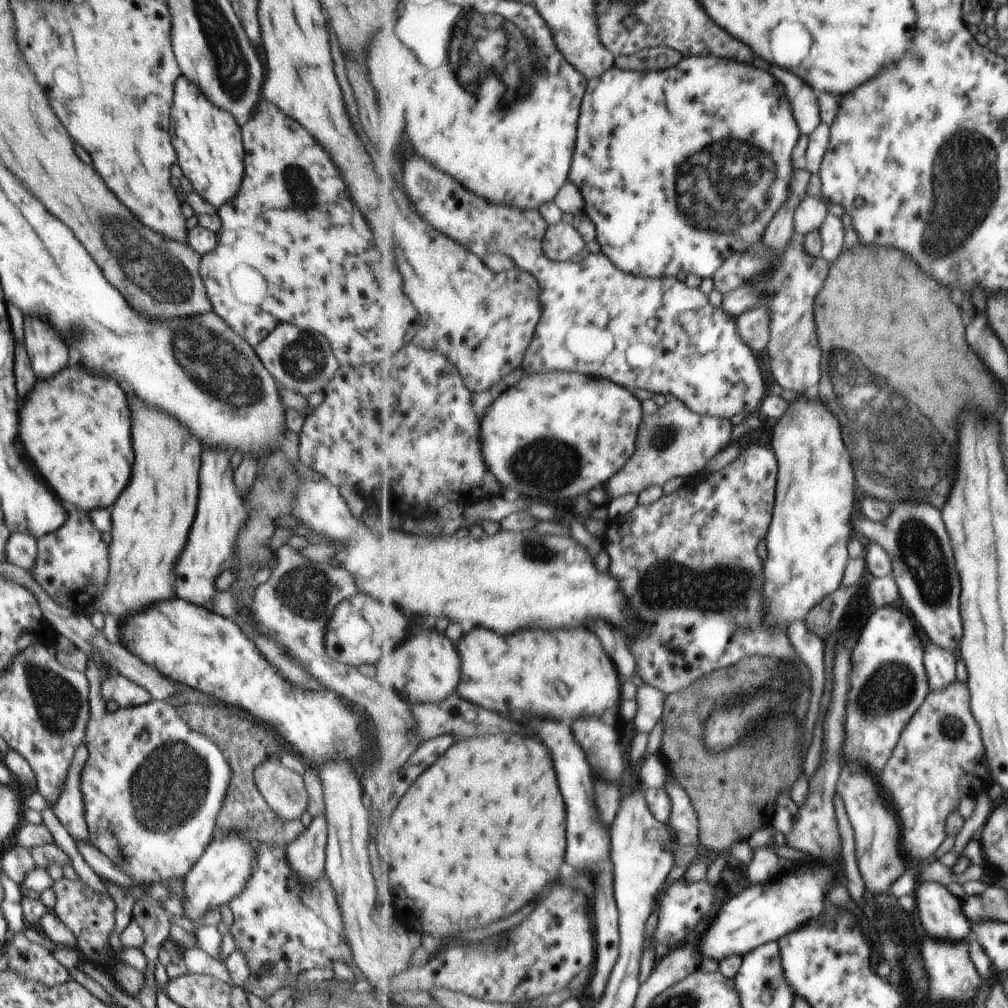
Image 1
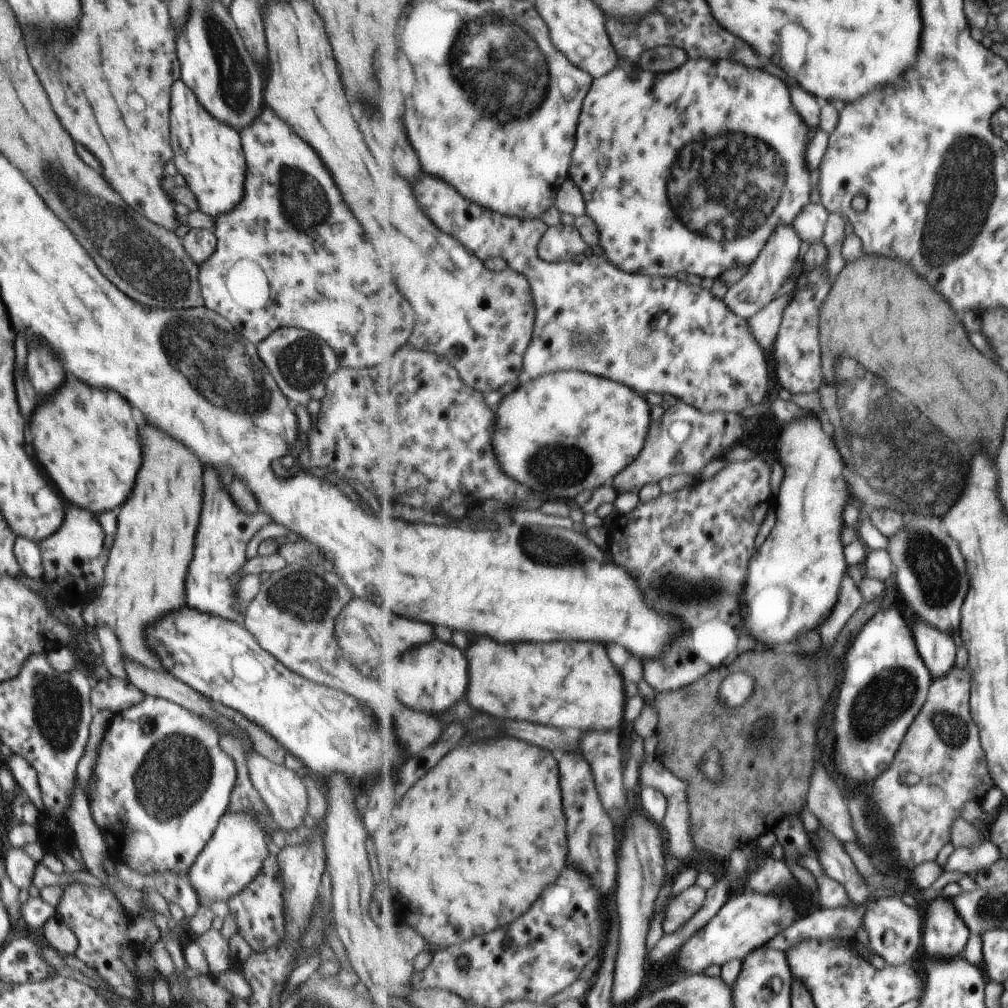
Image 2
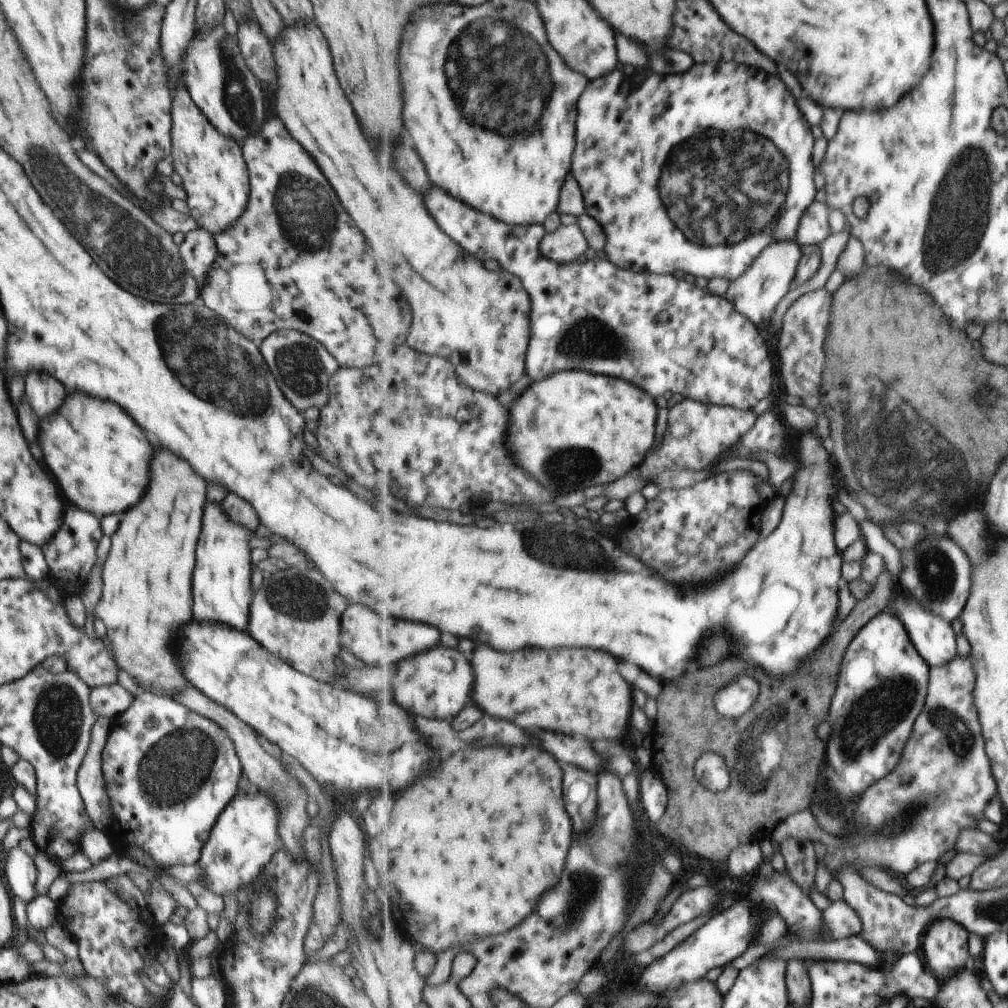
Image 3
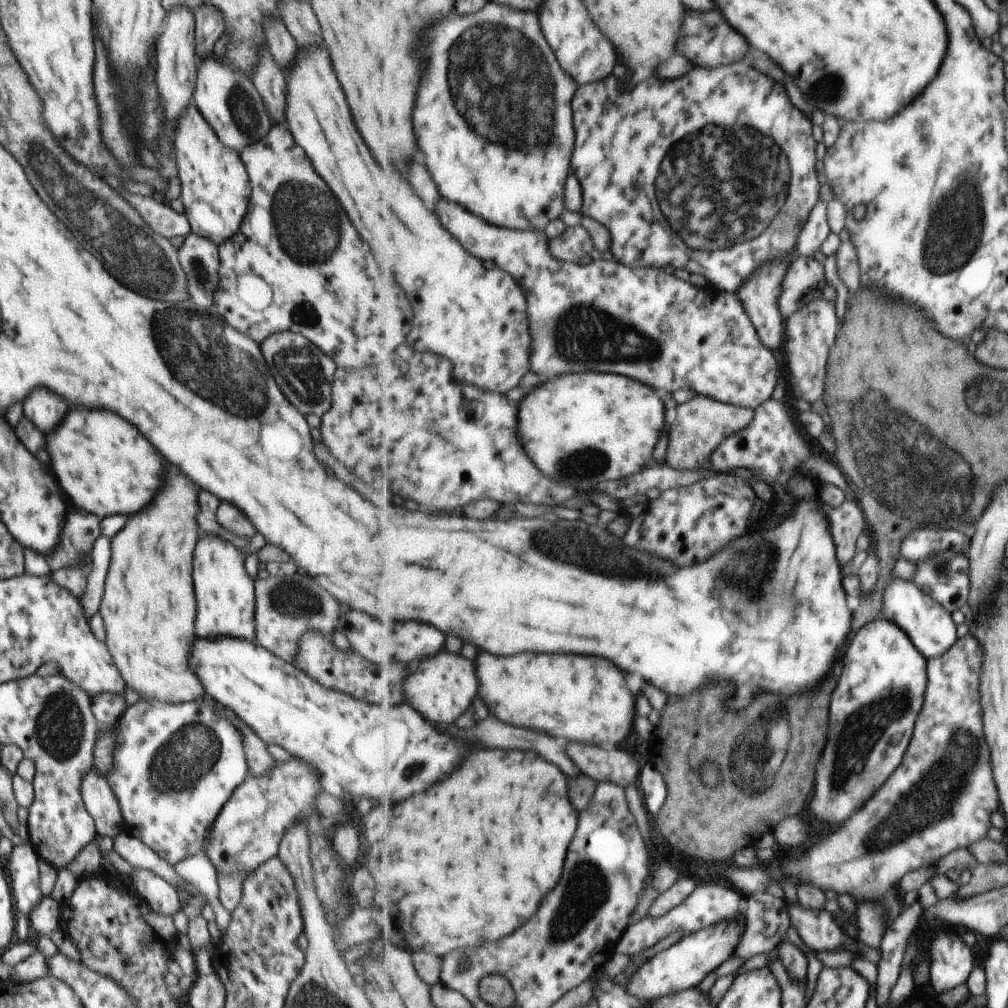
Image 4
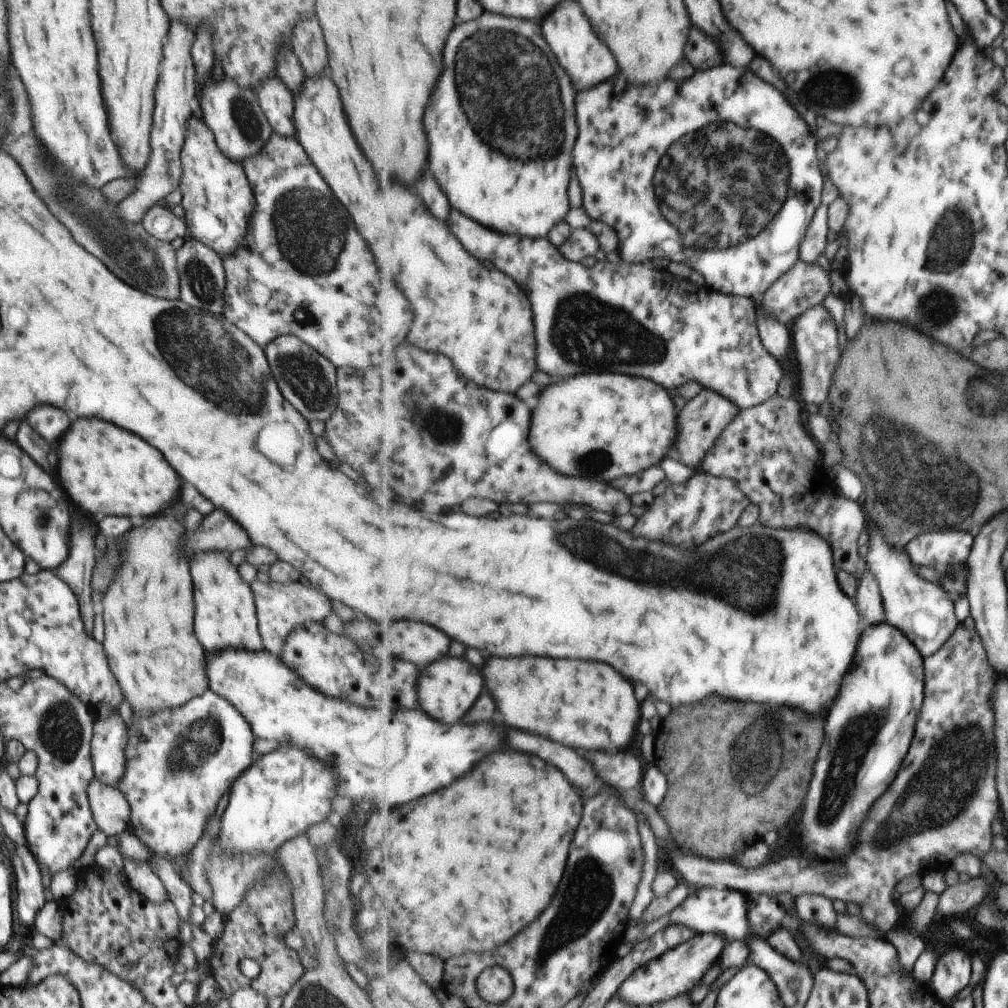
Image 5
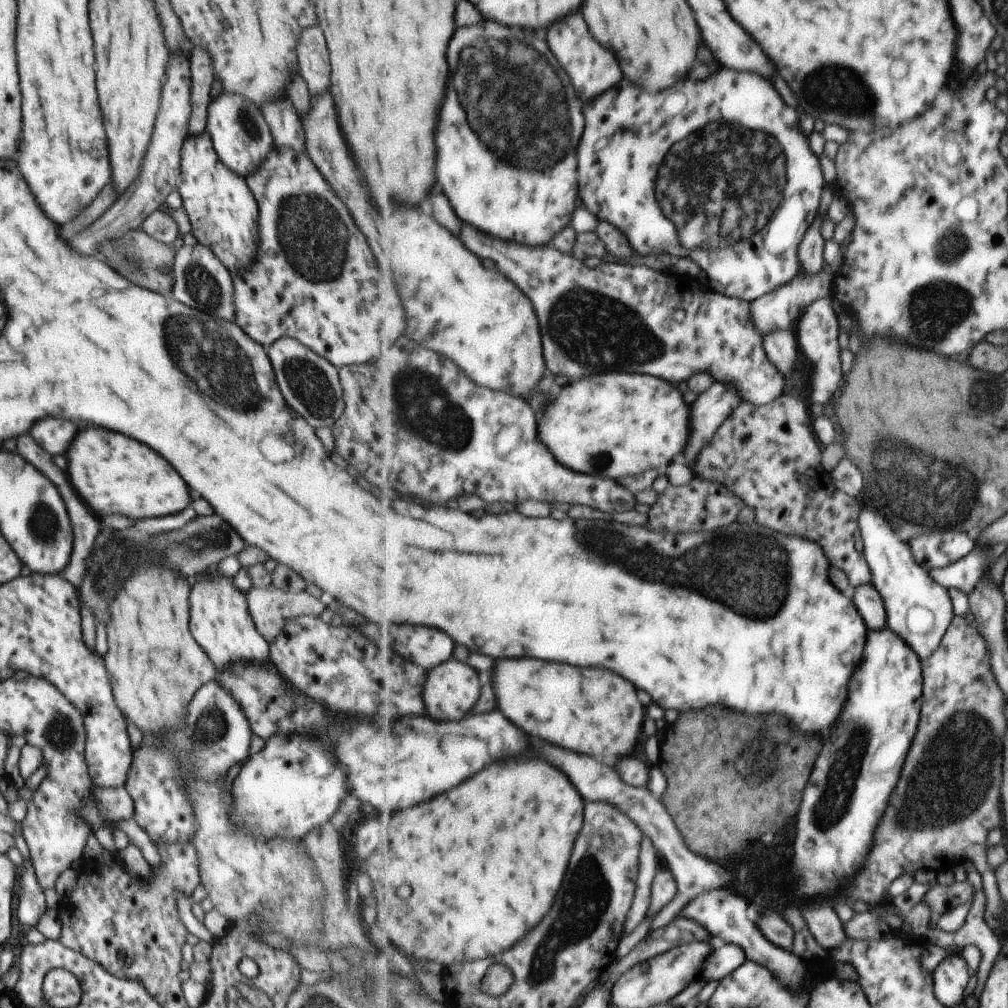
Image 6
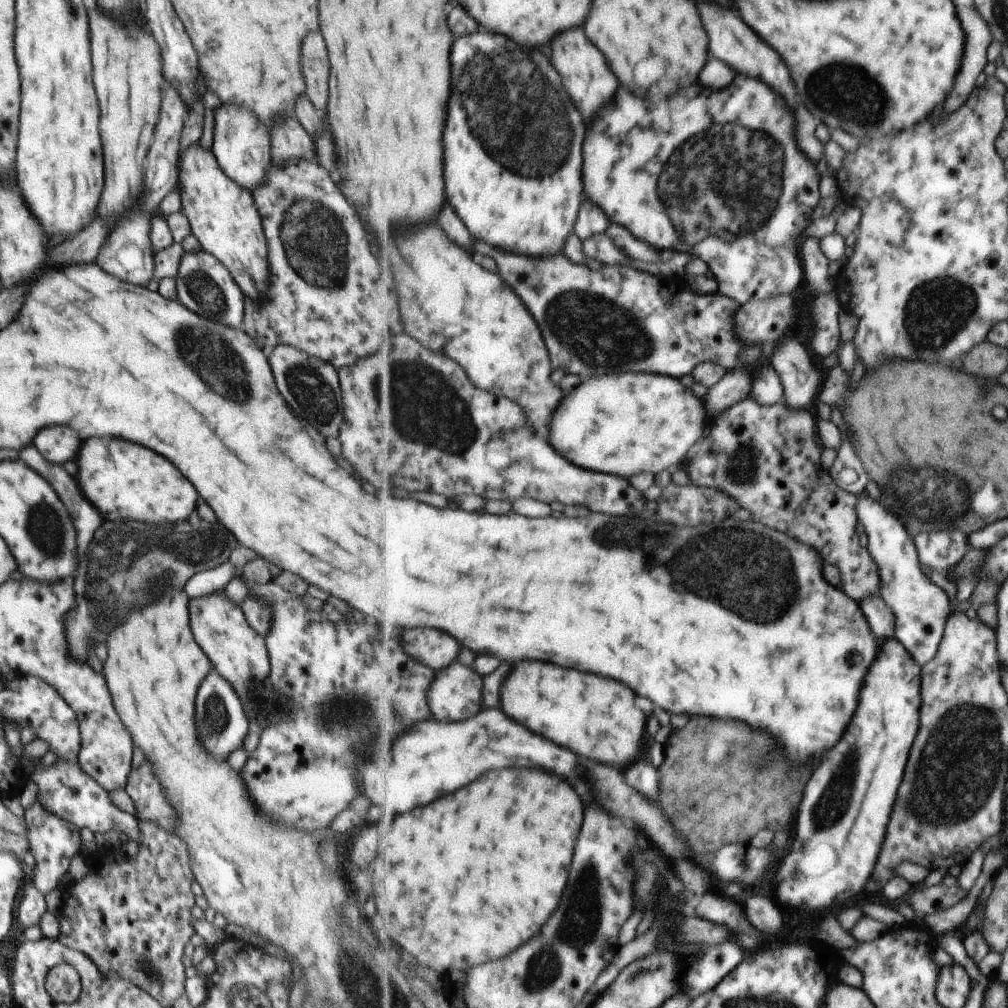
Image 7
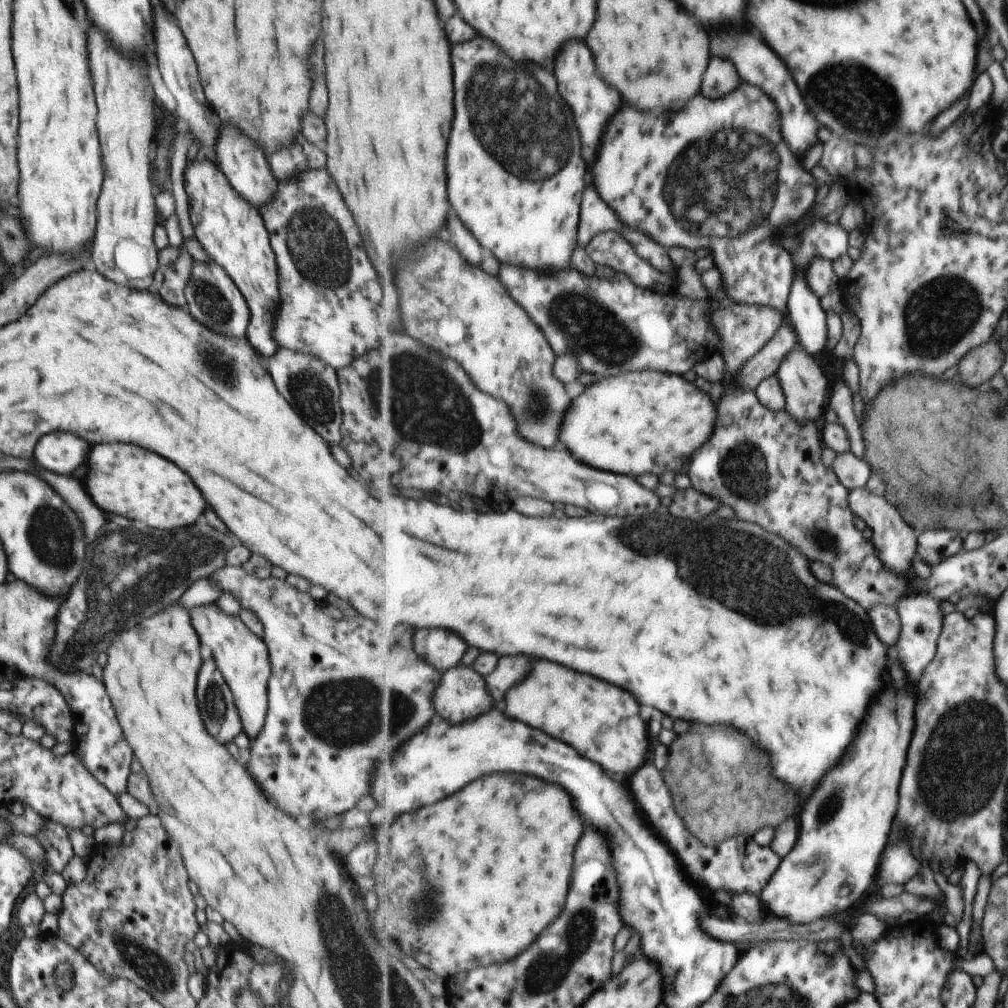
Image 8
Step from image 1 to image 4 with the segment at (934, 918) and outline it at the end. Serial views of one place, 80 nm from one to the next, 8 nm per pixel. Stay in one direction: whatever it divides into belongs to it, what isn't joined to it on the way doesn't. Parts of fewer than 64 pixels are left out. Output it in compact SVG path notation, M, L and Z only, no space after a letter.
M955 928L957 932L938 932L933 940L935 946L931 946L931 978L933 978L933 986L939 990L939 992L947 992L947 990L953 990L960 984L966 985L973 973L975 967L975 958L973 958L973 952L971 948L963 942L963 938L960 936L960 932Z

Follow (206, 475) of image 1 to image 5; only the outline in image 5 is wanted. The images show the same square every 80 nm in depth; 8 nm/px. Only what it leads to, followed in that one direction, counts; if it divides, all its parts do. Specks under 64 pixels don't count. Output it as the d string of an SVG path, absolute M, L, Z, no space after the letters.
M197 552L189 562L191 580L193 580L193 632L207 654L229 650L247 650L261 652L263 644L259 637L254 612L253 596L250 584L243 582L237 574L237 568L229 562L227 552Z

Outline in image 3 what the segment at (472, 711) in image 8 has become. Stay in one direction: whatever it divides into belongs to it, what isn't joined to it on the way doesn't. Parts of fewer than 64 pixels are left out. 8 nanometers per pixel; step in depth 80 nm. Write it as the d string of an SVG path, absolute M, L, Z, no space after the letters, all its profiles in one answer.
M439 646L433 652L420 652L395 663L395 702L415 716L427 716L437 720L453 720L465 704L471 700L475 674L465 654L457 648Z

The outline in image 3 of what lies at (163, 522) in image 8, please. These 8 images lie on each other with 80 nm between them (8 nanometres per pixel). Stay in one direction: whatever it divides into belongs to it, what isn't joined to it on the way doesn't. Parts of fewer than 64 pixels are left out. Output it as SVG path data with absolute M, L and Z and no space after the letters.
M81 392L69 394L59 412L39 422L37 444L63 496L87 512L101 516L127 510L135 506L147 486L151 446L145 432L113 402L93 400Z

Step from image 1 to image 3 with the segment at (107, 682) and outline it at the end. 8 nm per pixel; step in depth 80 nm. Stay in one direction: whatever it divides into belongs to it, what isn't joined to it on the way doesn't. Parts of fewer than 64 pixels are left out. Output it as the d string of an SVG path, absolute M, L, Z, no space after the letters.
M119 684L90 688L88 696L91 711L96 718L101 716L111 722L125 712L133 700L134 697Z

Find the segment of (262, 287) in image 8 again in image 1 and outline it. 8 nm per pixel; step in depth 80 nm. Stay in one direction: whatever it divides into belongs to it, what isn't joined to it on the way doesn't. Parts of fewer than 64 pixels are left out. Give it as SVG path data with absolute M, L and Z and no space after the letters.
M179 76L173 84L169 132L173 132L173 151L181 174L191 183L192 191L218 209L237 196L243 177L243 148L240 127L225 114L201 96L197 86Z

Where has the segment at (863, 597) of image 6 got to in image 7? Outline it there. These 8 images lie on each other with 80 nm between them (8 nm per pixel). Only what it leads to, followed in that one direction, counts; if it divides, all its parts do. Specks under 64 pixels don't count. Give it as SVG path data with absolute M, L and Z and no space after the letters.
M869 596L869 600L863 600L860 606L864 609L869 625L879 641L895 638L897 618L882 596Z

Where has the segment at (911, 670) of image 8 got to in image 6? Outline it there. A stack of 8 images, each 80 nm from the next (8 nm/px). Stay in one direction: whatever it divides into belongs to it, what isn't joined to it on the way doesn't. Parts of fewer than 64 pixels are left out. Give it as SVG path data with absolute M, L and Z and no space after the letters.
M863 505L858 535L864 543L865 558L873 572L873 585L887 608L889 628L901 636L923 662L931 659L941 647L955 618L949 590L925 572L925 568L915 560L910 544L901 540L893 524L881 512Z

